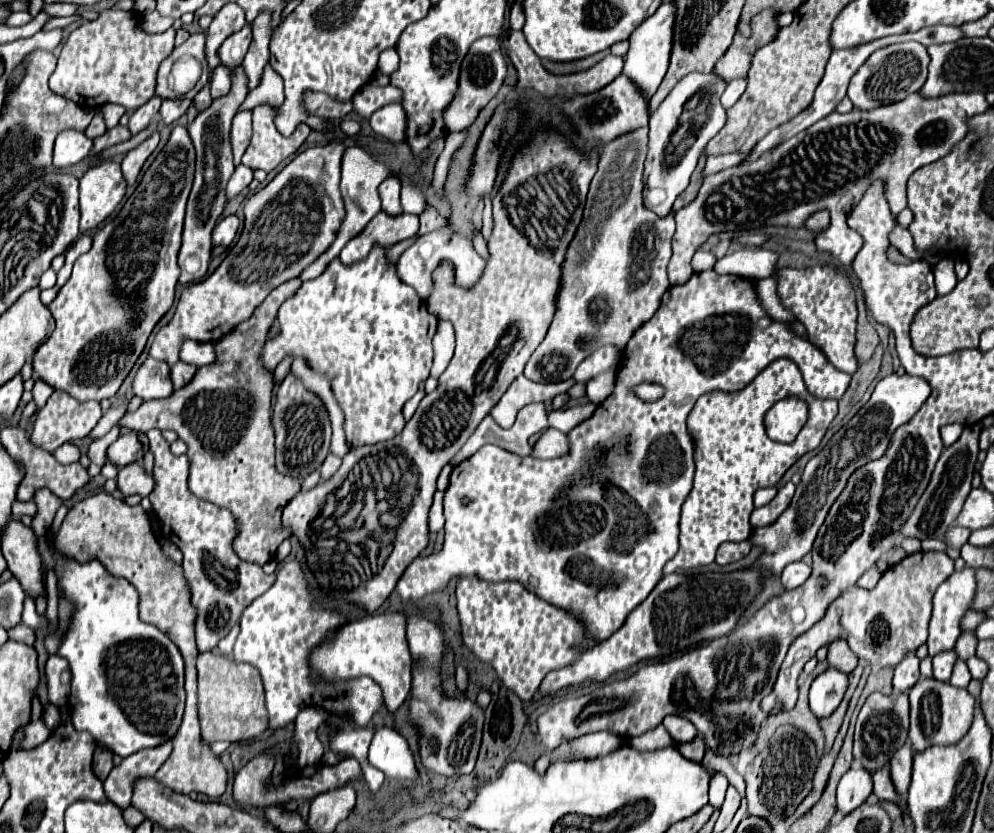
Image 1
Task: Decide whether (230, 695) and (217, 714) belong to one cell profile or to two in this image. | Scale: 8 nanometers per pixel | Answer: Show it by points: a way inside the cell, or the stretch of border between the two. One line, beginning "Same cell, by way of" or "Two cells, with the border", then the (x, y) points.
Same cell, by way of (228, 707)

